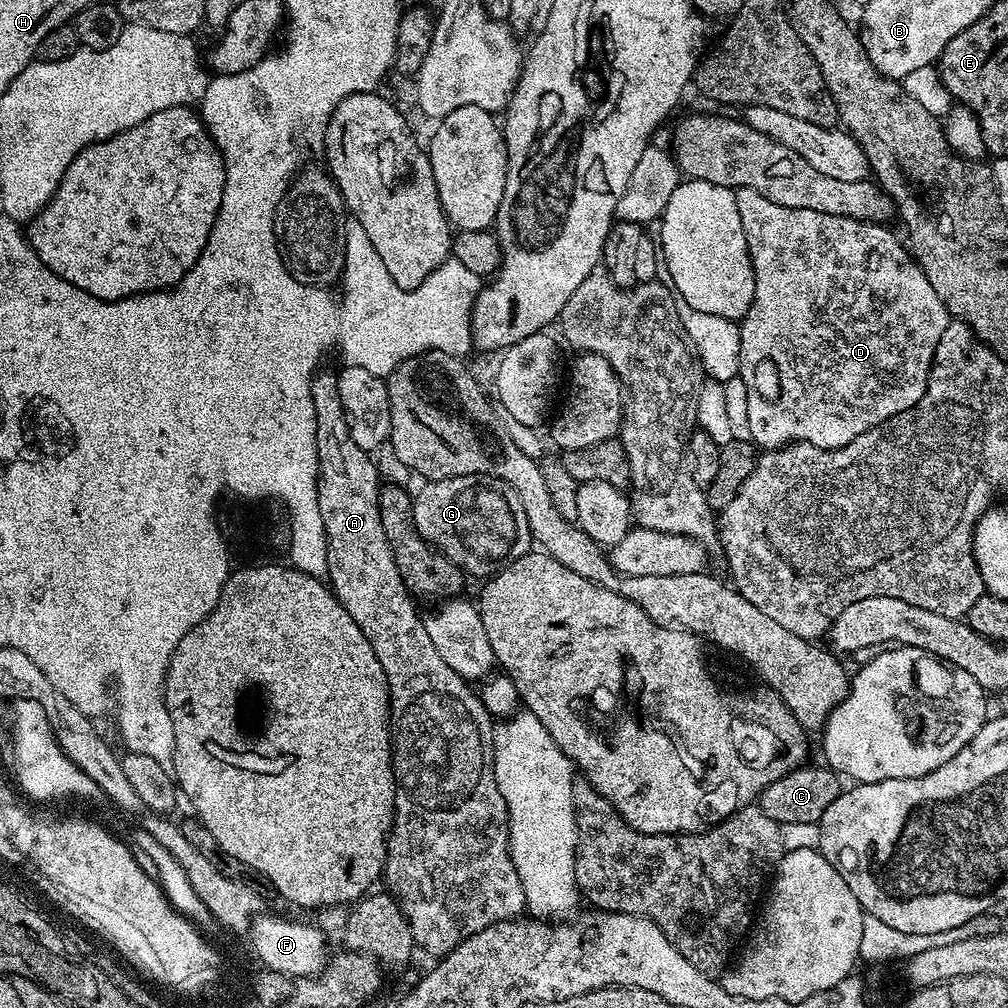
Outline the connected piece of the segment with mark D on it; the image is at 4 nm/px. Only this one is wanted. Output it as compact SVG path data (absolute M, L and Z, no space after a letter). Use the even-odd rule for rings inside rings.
M749 188L735 189L735 194L736 201L738 202L738 214L742 217L742 234L746 234L746 246L748 247L750 258L752 259L752 265L754 266L754 302L750 302L750 310L738 324L741 336L739 375L746 384L747 417L750 418L752 443L764 450L783 448L786 444L794 443L813 444L819 448L841 448L850 442L854 442L854 438L858 438L858 434L866 434L866 430L870 430L874 426L878 426L882 422L886 422L890 418L894 418L898 414L902 414L906 410L913 408L922 398L922 394L926 390L928 375L932 372L932 359L938 350L938 338L942 338L942 330L946 330L950 317L946 306L942 302L942 298L938 298L938 294L934 292L934 286L930 286L926 274L910 255L909 249L905 247L903 243L900 245L899 242L896 241L895 234L887 232L889 229L882 224L869 224L865 221L855 220L854 218L848 218L846 216L831 216L830 214L822 214L818 210L794 210L790 206L778 206L774 202L770 202L770 198L762 198L762 194L758 194L758 190L750 190ZM843 256L853 256L852 264L856 267L853 272L848 268L839 268L839 266L836 265L836 260L842 259ZM863 259L869 260L869 262L872 263L868 269L860 268L864 264Z

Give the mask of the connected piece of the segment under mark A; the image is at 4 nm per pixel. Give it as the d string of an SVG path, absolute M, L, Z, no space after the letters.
M317 371L312 378L312 397L314 398L314 414L316 415L316 453L318 454L318 474L316 475L316 489L318 490L318 511L322 514L322 526L326 530L328 543L328 575L327 583L332 592L342 602L346 614L358 622L358 630L366 634L370 646L374 646L374 654L378 654L378 662L382 662L382 670L386 670L388 683L388 705L392 711L392 773L396 779L396 809L392 819L392 831L388 834L388 857L384 863L382 873L383 883L388 883L391 895L400 901L400 909L408 920L413 945L424 952L429 952L432 958L444 956L450 950L458 947L470 934L482 930L491 924L503 920L515 920L523 917L526 912L526 894L522 890L522 882L518 878L518 870L514 870L514 862L510 854L510 830L508 829L508 807L506 798L498 790L498 782L492 765L492 734L494 718L486 710L475 691L471 692L469 681L463 680L434 650L434 642L430 642L430 634L426 634L421 613L416 613L417 601L407 586L402 582L400 571L396 565L394 554L390 550L390 542L386 542L386 534L382 530L380 517L380 490L382 481L376 473L373 457L361 450L350 438L350 430L346 426L346 418L342 410L342 398L338 398L337 373Z

